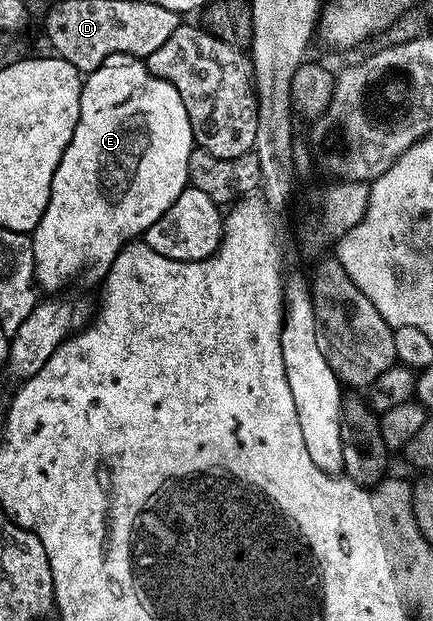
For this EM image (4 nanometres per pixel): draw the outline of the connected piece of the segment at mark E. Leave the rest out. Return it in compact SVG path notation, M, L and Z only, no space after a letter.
M124 58L119 62L104 64L102 67L94 69L93 72L87 73L80 85L80 113L78 114L78 122L74 126L72 141L66 146L66 150L58 162L58 170L54 170L52 189L50 190L50 198L48 199L46 210L42 214L38 226L30 234L32 237L32 253L36 263L37 285L43 291L44 288L48 291L45 293L60 294L63 293L60 291L79 272L107 273L116 255L127 244L131 244L133 240L143 237L144 231L150 226L154 226L154 222L158 222L158 218L162 218L162 214L166 214L166 210L170 210L170 206L174 206L174 202L178 202L178 194L182 194L182 190L189 187L187 167L193 149L194 141L192 138L192 127L190 126L190 114L186 114L186 102L182 102L182 94L178 94L178 90L170 82L166 82L153 74L148 69L147 63L141 62L136 58Z

